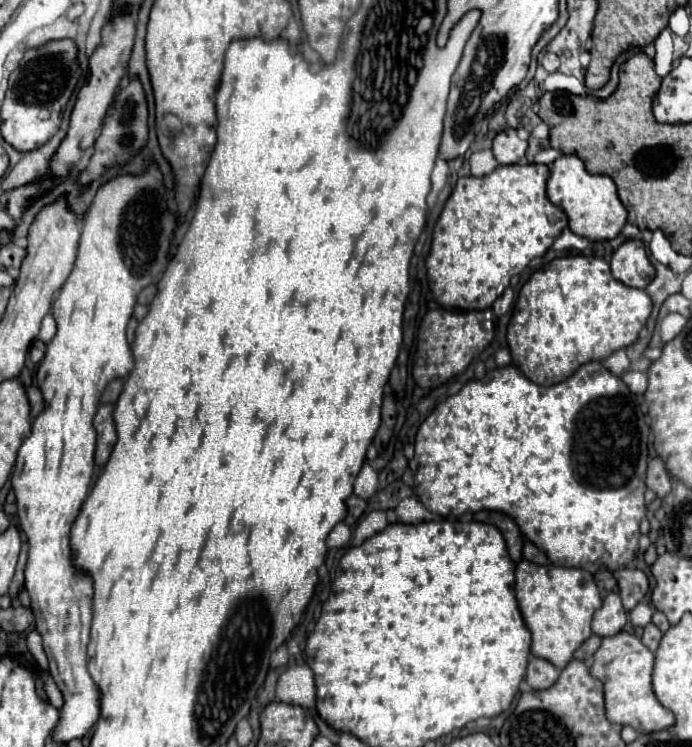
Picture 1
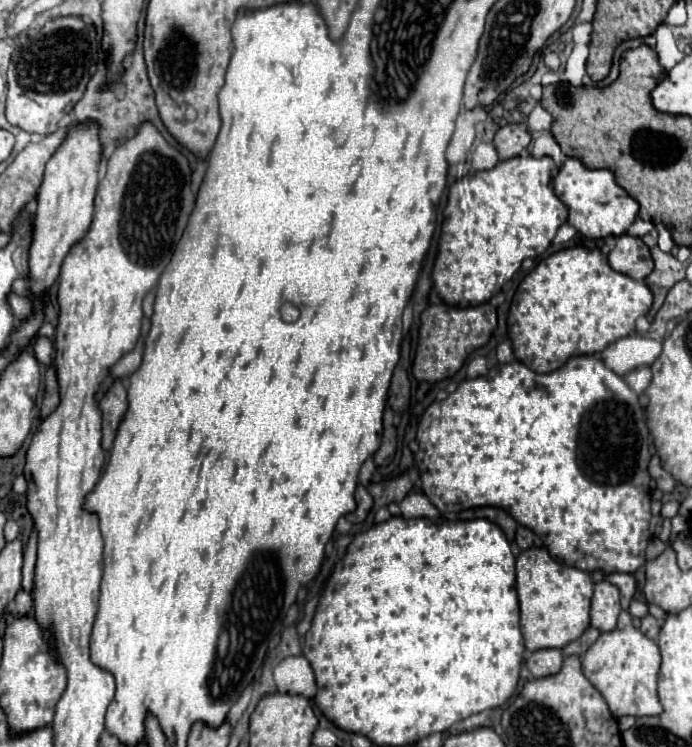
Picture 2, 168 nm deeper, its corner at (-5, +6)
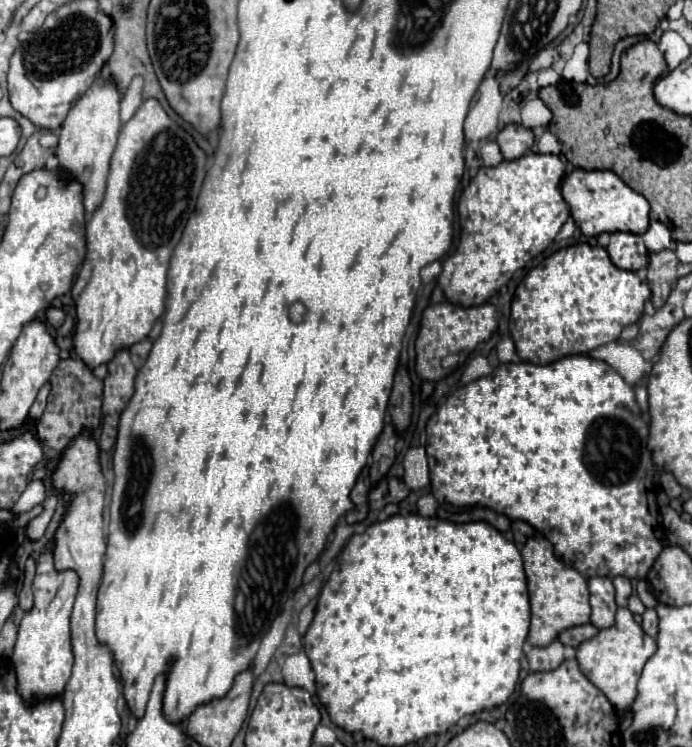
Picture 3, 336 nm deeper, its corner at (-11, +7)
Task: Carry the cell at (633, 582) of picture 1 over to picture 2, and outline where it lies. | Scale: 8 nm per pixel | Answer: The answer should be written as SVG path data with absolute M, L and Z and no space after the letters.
M612 573L606 579L620 589L620 605L624 611L628 611L628 605L636 593L636 579L630 573Z

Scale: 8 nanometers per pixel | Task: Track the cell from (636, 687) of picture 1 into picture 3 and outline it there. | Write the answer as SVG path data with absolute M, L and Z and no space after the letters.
M618 608L616 612L616 624L612 628L604 628L598 632L598 636L594 636L588 642L582 642L576 648L576 660L580 662L580 670L584 670L584 676L604 692L604 696L608 696L608 700L612 702L612 706L616 708L616 712L624 712L628 708L632 708L638 690L638 676L642 674L644 664L648 662L650 656L654 656L654 652L658 650L656 640L650 638L642 626L634 620L632 612L628 608Z

